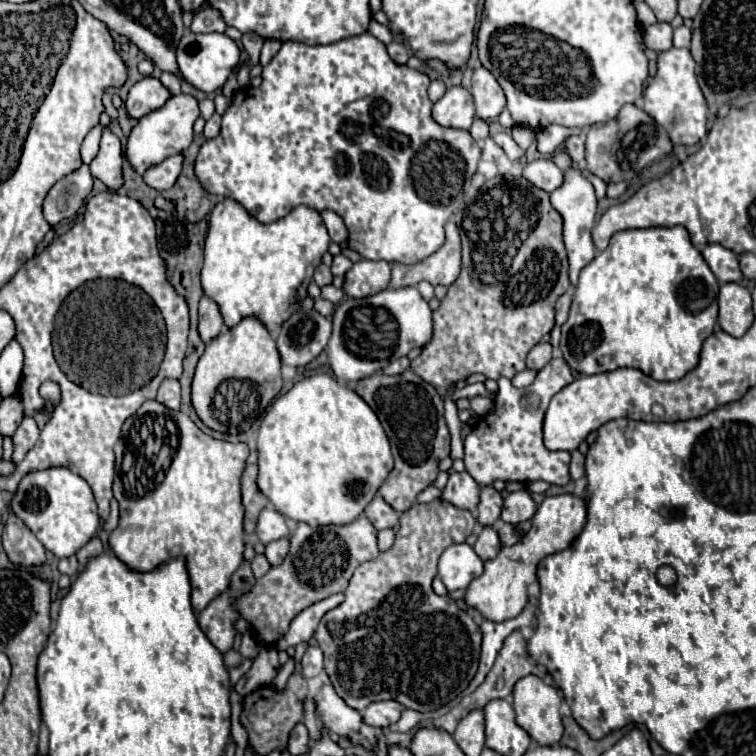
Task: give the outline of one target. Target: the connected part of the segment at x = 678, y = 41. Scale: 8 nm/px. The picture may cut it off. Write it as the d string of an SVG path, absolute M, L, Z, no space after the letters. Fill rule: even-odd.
M680 26L674 30L674 46L676 48L688 48L690 46L690 38L692 38L692 30L686 26Z

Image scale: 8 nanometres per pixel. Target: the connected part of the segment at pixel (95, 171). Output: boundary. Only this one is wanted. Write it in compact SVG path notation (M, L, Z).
M104 130L102 142L100 142L100 152L90 164L92 176L102 180L110 190L118 190L124 184L122 162L124 162L124 156L122 156L120 140L110 130Z

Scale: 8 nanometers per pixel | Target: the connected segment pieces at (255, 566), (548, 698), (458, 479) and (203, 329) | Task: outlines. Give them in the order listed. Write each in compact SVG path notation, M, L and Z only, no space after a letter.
M256 556L252 560L252 572L254 572L256 578L262 578L268 570L270 570L270 564L268 564L268 560L264 556Z
M524 676L514 686L514 710L516 710L516 724L524 728L532 740L540 746L554 746L560 742L564 734L562 716L560 716L560 694L556 688L546 686L538 676Z
M452 472L446 488L442 490L442 498L456 508L466 508L474 512L480 502L480 486L468 472Z
M202 296L200 308L198 308L198 332L200 332L202 342L208 344L210 340L214 340L222 332L222 326L224 326L224 322L222 322L216 302Z

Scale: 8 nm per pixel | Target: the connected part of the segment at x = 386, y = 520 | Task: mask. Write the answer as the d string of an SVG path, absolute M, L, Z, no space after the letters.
M380 494L374 496L374 500L366 506L364 514L366 514L366 518L374 524L376 530L394 528L394 526L400 522L400 514L398 514Z

